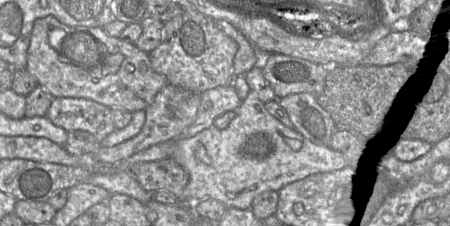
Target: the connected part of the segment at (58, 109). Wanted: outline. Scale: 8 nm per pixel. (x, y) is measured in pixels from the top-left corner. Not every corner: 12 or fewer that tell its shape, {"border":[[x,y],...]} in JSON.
{"border":[[54,98],[46,117],[99,141],[116,129],[111,109],[85,98]]}

